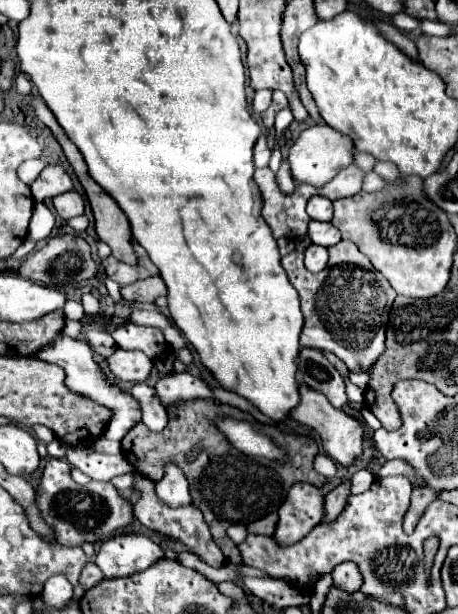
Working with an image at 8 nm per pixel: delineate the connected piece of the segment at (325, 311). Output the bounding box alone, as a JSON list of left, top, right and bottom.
[281,240,397,372]

